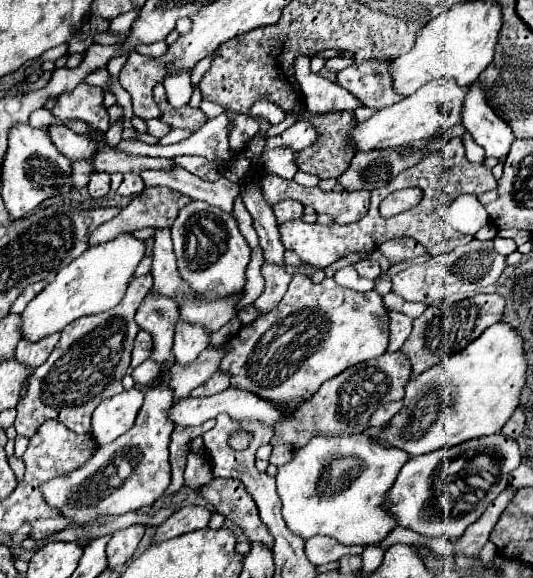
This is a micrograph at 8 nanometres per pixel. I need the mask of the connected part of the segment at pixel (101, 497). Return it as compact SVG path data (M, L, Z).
M155 379L145 389L145 403L135 425L127 433L117 437L113 443L99 447L95 455L79 467L79 471L71 471L65 477L41 485L47 503L71 517L73 525L87 523L103 513L119 515L153 505L171 485L171 467L169 461L165 463L165 457L169 457L169 437L173 431L167 411L171 411L173 401L175 397L171 395L171 389Z

